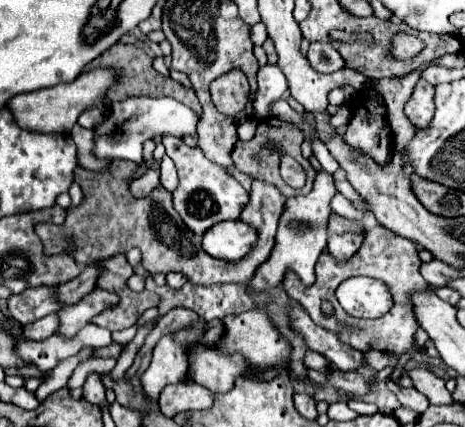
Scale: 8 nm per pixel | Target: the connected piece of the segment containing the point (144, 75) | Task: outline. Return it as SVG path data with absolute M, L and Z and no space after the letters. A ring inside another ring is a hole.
M119 41L117 45L109 47L105 53L101 53L97 59L93 59L93 61L85 67L85 71L97 69L97 67L113 69L113 71L119 75L117 83L113 83L113 85L107 89L107 93L105 93L107 101L111 101L111 103L123 101L123 99L129 99L129 97L139 97L139 95L143 95L143 97L163 97L163 95L167 97L167 95L173 95L177 101L181 101L183 105L187 105L189 109L193 109L193 111L201 117L201 105L199 105L199 99L197 99L195 91L183 87L181 83L173 81L171 77L163 77L161 73L157 73L157 71L153 69L153 59L151 59L143 49L139 49L139 47L135 47L135 45L125 45L125 43Z

